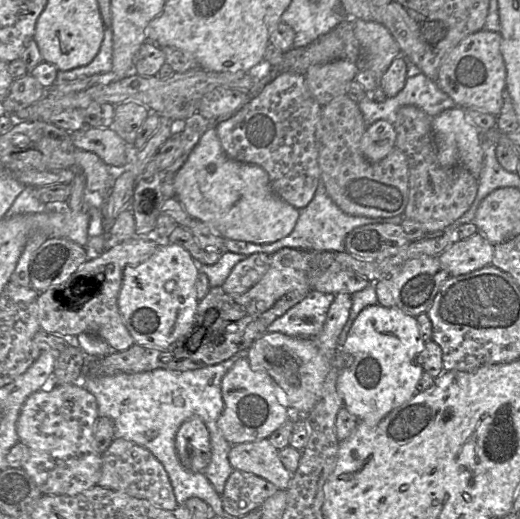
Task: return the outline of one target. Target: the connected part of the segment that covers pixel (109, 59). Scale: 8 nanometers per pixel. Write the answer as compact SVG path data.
M106 27L104 39L96 57L87 65L68 71L58 70L55 84L69 80L87 77L94 74L105 74L112 71L113 65L113 37L111 27Z

